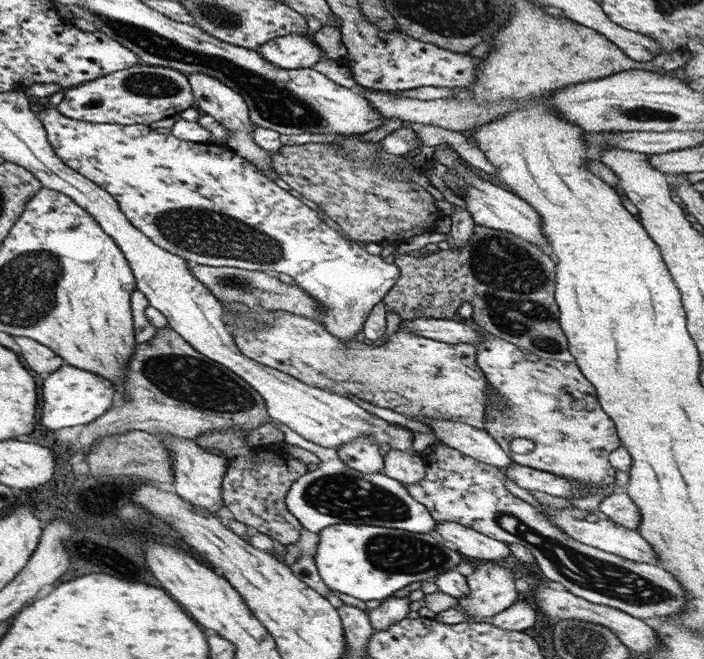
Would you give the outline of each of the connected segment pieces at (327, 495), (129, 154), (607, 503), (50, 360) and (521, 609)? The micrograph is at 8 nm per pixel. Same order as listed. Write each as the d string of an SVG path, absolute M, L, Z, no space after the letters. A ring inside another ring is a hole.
M283 427L281 431L285 443L304 448L320 460L313 470L299 476L285 495L287 510L301 523L303 529L318 534L322 528L333 524L363 524L397 528L417 534L429 534L431 530L435 530L435 521L428 510L407 494L401 482L385 476L382 472L363 474L353 468L347 468L337 458L335 449L310 443L287 427Z
M45 108L36 114L36 117L41 121L42 127L46 132L46 140L49 146L53 149L55 156L67 168L78 172L87 180L91 180L97 184L101 190L105 190L118 204L119 210L125 215L125 218L139 231L144 234L153 244L159 248L165 249L167 252L180 256L185 260L192 260L195 264L202 266L213 267L232 267L241 268L245 270L257 270L265 274L285 274L295 281L295 285L302 288L303 292L307 294L314 304L321 309L319 316L315 318L321 322L323 329L331 334L334 338L349 343L350 341L359 340L363 322L369 311L383 299L383 296L394 286L398 278L398 269L388 259L383 259L379 255L368 254L363 245L354 242L351 239L344 238L339 232L333 230L319 218L316 211L307 207L300 199L293 197L291 191L285 191L283 188L275 185L267 176L263 176L253 164L247 162L245 158L237 156L233 150L226 148L225 144L217 145L213 142L206 141L205 143L189 142L186 140L179 140L168 134L161 134L142 124L95 124L81 120L71 120L61 116L55 108Z
M624 491L613 492L603 498L599 502L597 510L603 512L615 524L631 530L637 530L641 520L637 506L633 504L633 500Z
M13 337L13 341L19 346L21 358L23 362L39 375L46 375L55 372L57 368L65 364L61 356L57 356L55 352L49 350L42 344L35 343L32 339L26 337Z
M522 597L513 602L509 608L493 614L487 619L489 624L501 628L501 630L531 631L535 622L536 609L531 602L527 602Z

